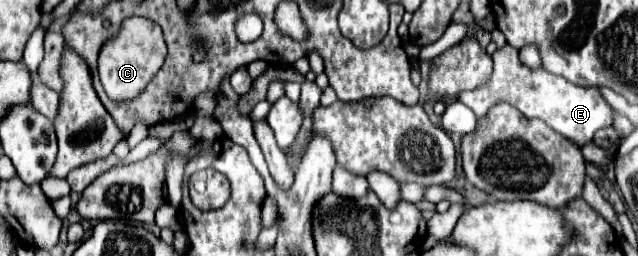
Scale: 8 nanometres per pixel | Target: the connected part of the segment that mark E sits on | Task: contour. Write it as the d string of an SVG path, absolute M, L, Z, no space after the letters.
M508 44L504 48L500 48L498 52L494 52L492 60L494 60L494 72L492 72L490 84L486 88L478 88L474 92L460 92L460 96L458 96L458 100L464 106L468 106L476 116L484 116L492 104L504 100L504 102L510 102L512 106L516 106L524 116L544 120L552 130L556 130L558 134L562 134L568 140L574 140L578 146L592 142L592 136L596 130L612 126L612 122L614 122L612 108L602 98L598 88L576 86L560 76L550 76L548 72L544 72L544 68L538 68L532 72L520 62L518 50Z

